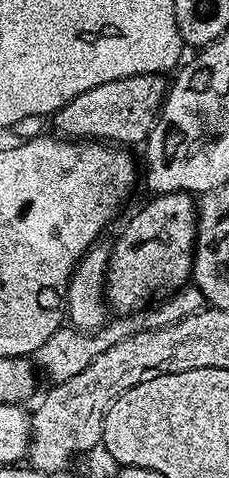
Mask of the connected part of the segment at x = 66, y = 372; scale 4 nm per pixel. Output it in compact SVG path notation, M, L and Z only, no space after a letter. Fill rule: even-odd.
M195 287L177 288L169 297L172 298L162 302L157 309L149 308L139 315L124 315L116 319L120 321L109 320L102 329L89 331L75 327L61 327L58 331L54 331L54 335L50 335L50 339L46 339L46 343L42 343L42 347L38 347L38 351L34 355L39 372L43 376L45 373L50 379L49 382L52 383L71 379L73 375L79 375L81 371L86 371L86 367L90 367L90 363L94 363L94 359L98 359L98 355L102 355L102 351L106 351L106 347L114 347L114 343L126 339L131 333L136 333L143 328L157 329L163 325L181 321L186 315L200 312L205 304L204 296Z

